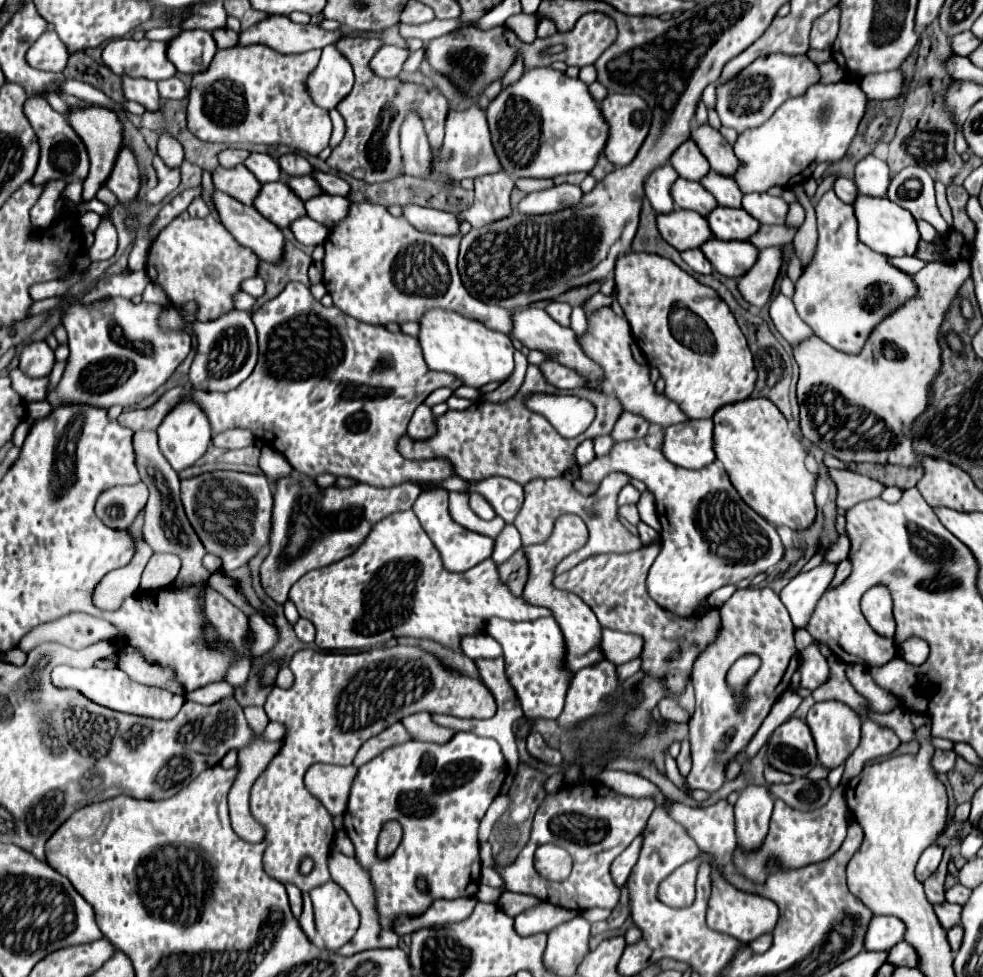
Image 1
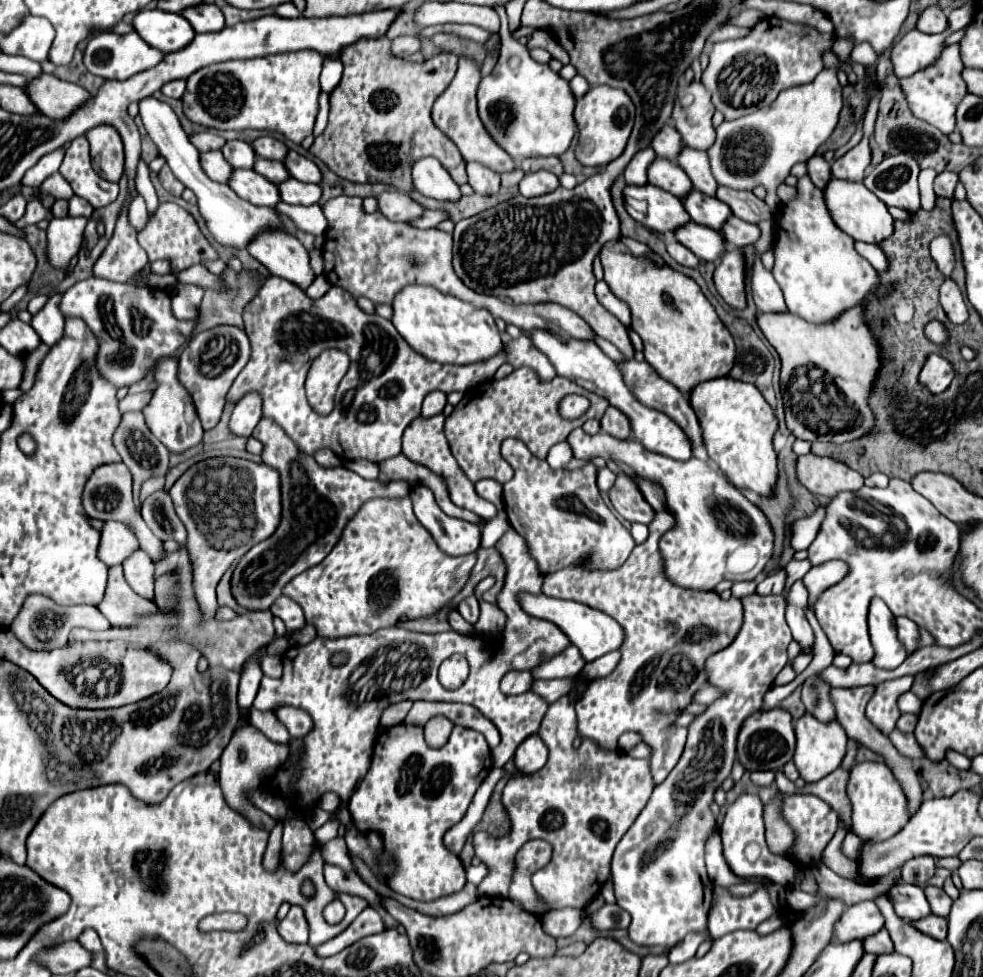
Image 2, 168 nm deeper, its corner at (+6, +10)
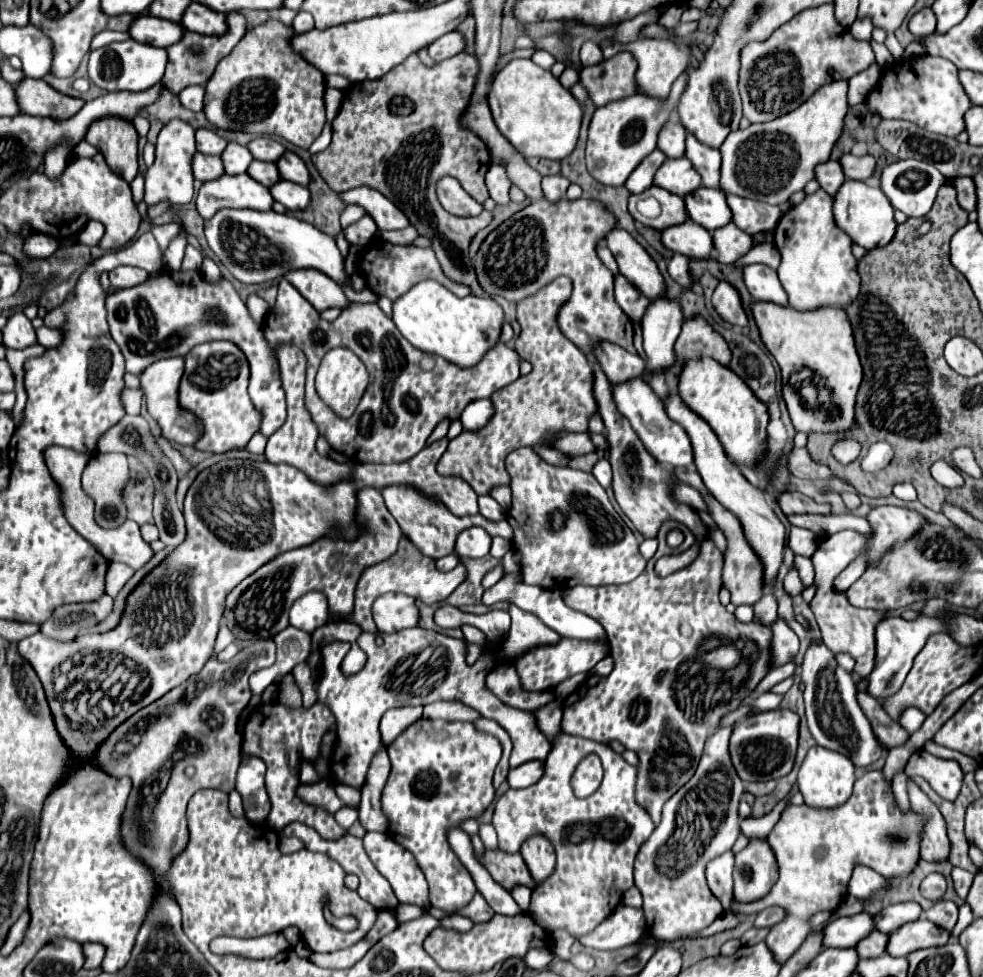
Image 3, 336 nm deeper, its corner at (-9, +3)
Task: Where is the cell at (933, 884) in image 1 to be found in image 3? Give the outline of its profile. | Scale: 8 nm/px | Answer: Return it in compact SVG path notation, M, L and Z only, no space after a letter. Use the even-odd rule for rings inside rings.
M938 901L938 903L934 903L932 909L926 911L926 919L934 921L940 929L952 931L952 927L956 925L956 919L958 919L958 907L952 901Z

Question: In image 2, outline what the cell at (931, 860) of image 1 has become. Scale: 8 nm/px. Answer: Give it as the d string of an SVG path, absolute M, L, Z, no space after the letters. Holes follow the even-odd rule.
M917 856L917 858L907 860L901 866L903 882L909 882L909 884L927 884L933 872L935 872L935 864L931 856Z

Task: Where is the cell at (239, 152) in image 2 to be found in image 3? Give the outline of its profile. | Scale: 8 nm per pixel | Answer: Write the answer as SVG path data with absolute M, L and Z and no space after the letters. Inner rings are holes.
M228 143L224 153L220 155L220 159L224 163L224 173L228 173L228 175L246 173L248 165L254 161L248 147L238 145L238 143Z

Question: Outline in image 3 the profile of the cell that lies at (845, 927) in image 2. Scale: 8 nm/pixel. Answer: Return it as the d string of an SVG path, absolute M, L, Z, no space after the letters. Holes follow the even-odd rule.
M858 913L852 917L834 917L822 927L822 941L826 947L852 947L872 931L874 919L868 913Z

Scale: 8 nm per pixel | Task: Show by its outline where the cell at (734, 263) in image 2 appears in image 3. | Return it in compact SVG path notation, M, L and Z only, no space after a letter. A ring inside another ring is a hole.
M722 281L718 283L718 287L714 289L714 295L712 295L712 305L714 305L714 311L730 325L738 325L738 327L746 327L748 325L748 319L746 319L746 313L742 309L742 303L740 303L740 297L736 293L736 289Z

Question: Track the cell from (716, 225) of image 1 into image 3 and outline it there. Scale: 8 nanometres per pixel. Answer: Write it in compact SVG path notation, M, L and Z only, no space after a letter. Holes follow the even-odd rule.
M700 187L688 193L688 197L684 197L684 203L688 217L708 231L724 227L732 221L732 211L728 209L726 195L722 189Z

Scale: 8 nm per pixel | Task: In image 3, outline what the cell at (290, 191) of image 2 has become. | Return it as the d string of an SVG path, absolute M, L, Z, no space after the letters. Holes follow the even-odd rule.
M278 181L276 185L270 187L270 195L274 201L282 203L290 211L306 209L310 203L308 189L304 185L296 185L292 181Z

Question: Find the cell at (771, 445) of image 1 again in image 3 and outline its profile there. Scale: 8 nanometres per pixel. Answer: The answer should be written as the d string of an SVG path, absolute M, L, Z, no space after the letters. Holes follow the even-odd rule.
M714 359L686 361L678 375L678 395L698 417L702 417L712 427L730 459L752 465L762 457L766 445L768 411L764 403L760 403L748 389L748 385L744 385L744 381L728 367Z

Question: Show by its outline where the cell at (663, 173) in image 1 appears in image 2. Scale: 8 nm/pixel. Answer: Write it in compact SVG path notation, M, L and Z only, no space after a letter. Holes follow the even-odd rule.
M645 148L641 152L637 152L633 156L633 160L629 162L629 166L625 168L625 180L627 184L635 184L635 186L645 186L647 180L647 170L653 164L653 160L657 158L657 154L653 154L653 148Z

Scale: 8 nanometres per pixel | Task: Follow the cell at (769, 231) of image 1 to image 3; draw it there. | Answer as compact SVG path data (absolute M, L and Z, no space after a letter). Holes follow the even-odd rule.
M728 223L712 233L714 241L714 257L718 263L732 265L736 259L746 255L752 249L752 237L740 231L734 223Z

